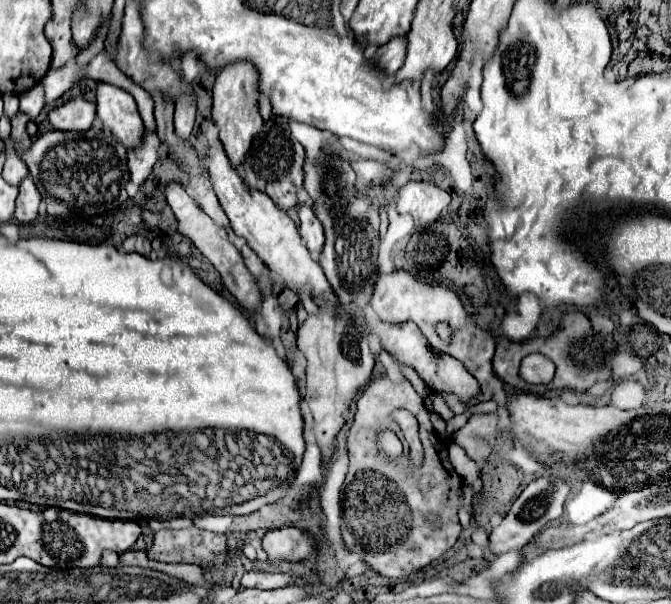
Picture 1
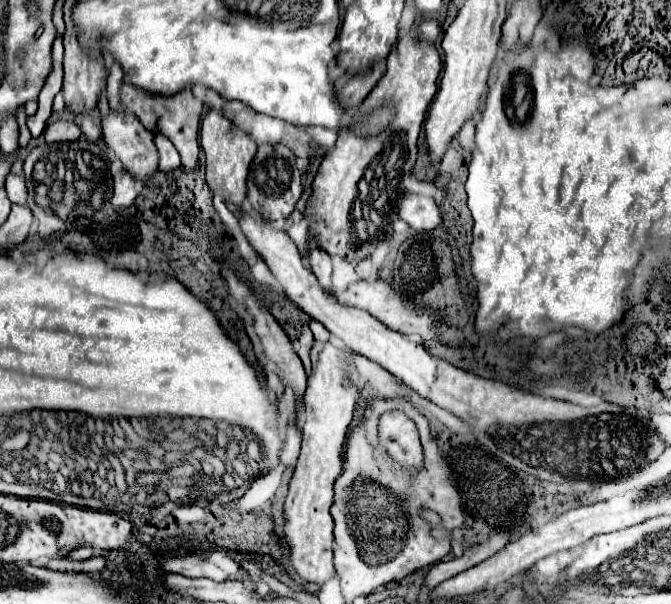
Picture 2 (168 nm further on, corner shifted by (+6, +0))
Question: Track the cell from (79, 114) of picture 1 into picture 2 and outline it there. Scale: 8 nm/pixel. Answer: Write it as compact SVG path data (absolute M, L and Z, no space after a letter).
M56 121L50 123L44 131L46 143L66 143L66 141L76 141L80 137L80 129L72 121Z

